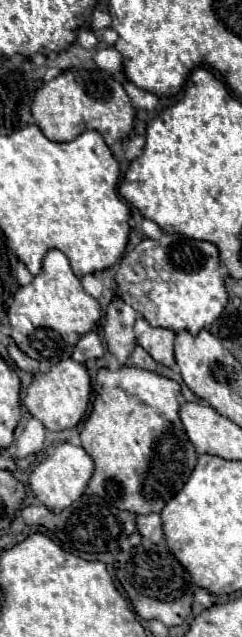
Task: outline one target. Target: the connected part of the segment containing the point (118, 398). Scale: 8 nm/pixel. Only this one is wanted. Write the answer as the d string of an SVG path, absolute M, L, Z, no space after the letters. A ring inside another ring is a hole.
M123 365L117 371L99 369L95 403L87 417L81 441L95 461L89 489L119 509L135 515L161 513L165 503L189 479L197 453L179 419L181 387L159 373Z

